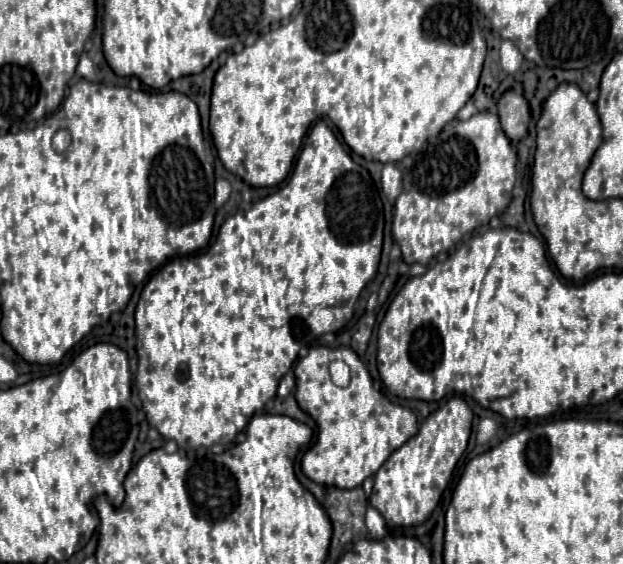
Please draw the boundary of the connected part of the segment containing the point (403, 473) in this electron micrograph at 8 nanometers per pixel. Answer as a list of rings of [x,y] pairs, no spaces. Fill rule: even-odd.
[[[459,396],[449,398],[439,410],[431,412],[419,432],[397,448],[373,476],[369,504],[381,512],[389,528],[421,524],[429,518],[447,488],[453,468],[465,452],[471,434],[473,412]]]

